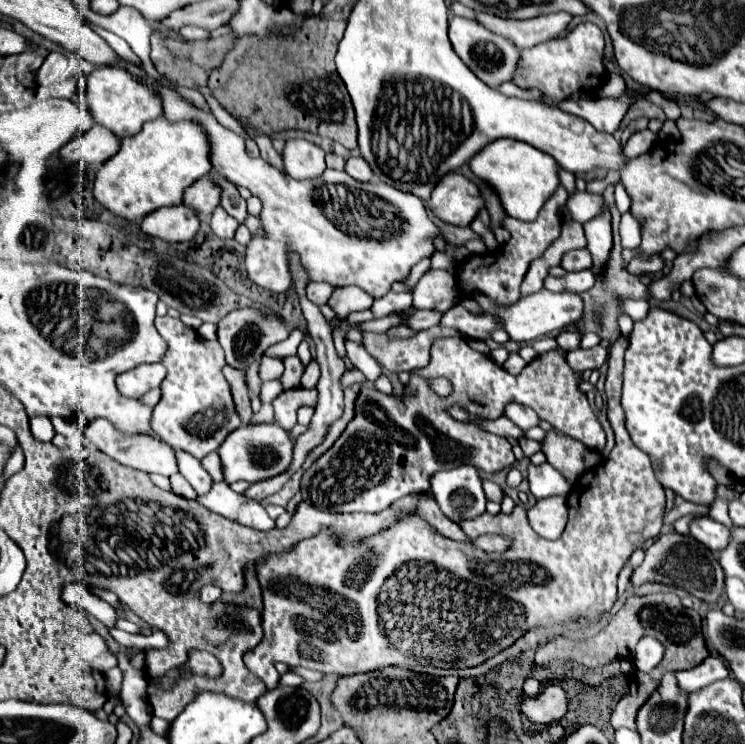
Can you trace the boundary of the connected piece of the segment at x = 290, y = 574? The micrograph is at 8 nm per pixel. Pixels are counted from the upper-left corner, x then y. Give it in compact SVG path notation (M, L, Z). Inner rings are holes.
M619 336L611 346L605 380L607 416L615 432L615 448L599 468L589 468L575 482L567 496L567 526L557 540L541 538L529 526L527 510L521 504L517 504L511 514L499 512L497 516L491 516L485 512L473 520L457 522L467 538L477 538L489 532L511 536L513 548L501 554L485 554L471 542L455 542L447 536L443 538L419 514L407 514L379 534L357 542L341 540L329 528L323 528L313 538L291 546L291 550L271 554L255 564L255 574L263 592L261 618L265 636L253 650L245 652L245 666L265 683L267 689L276 688L279 684L280 674L275 662L341 676L395 664L409 664L415 668L421 660L447 660L447 668L469 668L483 664L499 650L511 646L527 632L527 628L549 626L555 622L569 622L569 628L577 628L579 624L597 620L599 614L607 612L617 598L617 576L621 568L639 546L659 536L665 512L665 490L653 472L651 460L631 442L625 430L621 408L625 350L627 338ZM379 610L393 612L391 626L385 624Z

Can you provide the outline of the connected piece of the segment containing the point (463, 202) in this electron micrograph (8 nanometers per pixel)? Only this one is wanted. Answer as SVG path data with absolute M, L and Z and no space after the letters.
M449 172L433 188L427 204L439 220L455 226L469 226L483 206L483 198L471 180Z

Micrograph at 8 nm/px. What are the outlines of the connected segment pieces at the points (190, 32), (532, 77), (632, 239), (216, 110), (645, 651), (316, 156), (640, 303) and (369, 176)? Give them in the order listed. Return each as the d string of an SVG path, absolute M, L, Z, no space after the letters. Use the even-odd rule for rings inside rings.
M183 26L179 30L179 34L185 40L207 40L207 38L203 38L203 32L205 32L205 28L199 28L199 26Z
M583 22L561 40L549 40L549 42L537 44L533 48L521 50L523 58L515 70L513 82L519 88L541 90L547 102L557 104L561 100L571 98L577 90L585 90L587 76L607 74L607 70L603 66L603 46L605 46L605 42L603 42L601 30L591 22Z
M625 212L621 217L619 226L623 247L637 248L641 243L641 222L631 212Z
M200 87L198 90L206 99L209 108L217 118L218 122L224 127L247 139L247 132L243 129L240 123L219 104L211 94L208 87Z
M645 636L639 640L637 650L635 650L635 664L641 672L651 672L663 658L663 644L659 644L659 640Z
M287 140L281 158L285 172L297 180L317 178L325 170L325 152L309 140Z
M625 298L625 300L619 300L619 306L633 320L643 320L647 316L647 312L649 312L649 302L645 302L645 300L629 300L629 298Z
M357 156L357 158L349 158L345 170L347 170L349 176L353 176L355 180L361 180L361 182L369 182L369 180L373 180L373 172L371 172L369 164L367 164L361 156Z

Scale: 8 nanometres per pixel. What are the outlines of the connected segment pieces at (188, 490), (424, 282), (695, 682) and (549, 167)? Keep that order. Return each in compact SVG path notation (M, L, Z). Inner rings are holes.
M171 476L171 486L173 486L173 492L177 496L183 496L183 498L195 498L197 496L197 492L191 488L191 484L183 476Z
M429 270L417 282L413 290L413 306L423 310L439 310L445 312L459 300L459 288L455 278L445 270Z
M709 656L699 666L691 668L691 670L675 672L675 676L679 680L679 686L693 694L693 692L701 690L703 686L707 686L707 684L711 684L715 680L727 678L729 676L729 668L727 668L725 660L721 660L719 656Z
M497 138L487 144L487 148L479 150L469 160L469 168L477 178L487 182L497 192L505 214L523 222L535 220L545 200L559 186L557 162L541 150L513 138Z

